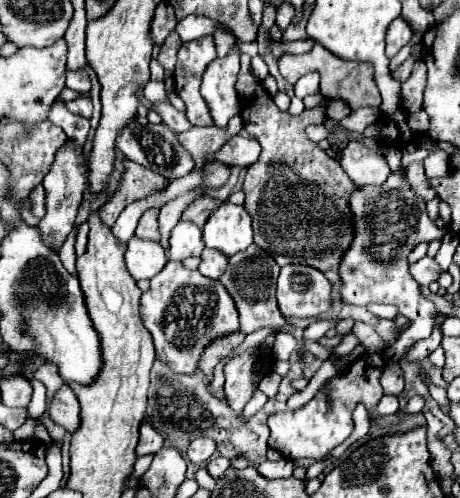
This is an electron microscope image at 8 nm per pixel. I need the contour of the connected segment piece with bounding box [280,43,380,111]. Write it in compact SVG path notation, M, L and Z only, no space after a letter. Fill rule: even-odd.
M314 43L314 47L308 53L280 57L280 73L288 83L296 83L300 77L304 77L310 71L320 73L320 93L326 99L342 99L350 105L352 111L356 111L358 107L378 107L380 105L380 93L374 81L374 67L370 63L342 61L340 57L334 57L328 49L324 49L318 43Z

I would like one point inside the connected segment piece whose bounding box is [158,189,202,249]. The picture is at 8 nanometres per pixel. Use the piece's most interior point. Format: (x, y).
(170, 214)

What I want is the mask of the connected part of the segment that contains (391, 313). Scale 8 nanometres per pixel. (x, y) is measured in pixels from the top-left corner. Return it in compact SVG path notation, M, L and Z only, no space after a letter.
M370 303L367 308L371 308L371 312L376 312L376 315L384 319L394 319L397 316L398 309L394 305L381 305Z

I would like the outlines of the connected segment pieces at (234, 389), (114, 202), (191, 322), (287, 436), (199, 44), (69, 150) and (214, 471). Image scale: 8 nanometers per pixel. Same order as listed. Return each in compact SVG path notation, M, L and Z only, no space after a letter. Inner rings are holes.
M256 347L246 349L224 365L226 403L238 413L244 409L244 405L250 401L256 389L256 383L252 379L252 365L256 361L256 353L258 353Z
M124 159L124 165L126 165L126 171L124 171L122 181L116 192L100 209L100 217L106 225L112 226L127 205L148 197L156 191L162 191L168 185L168 181L164 177L158 177L158 173L154 173L142 165L136 165L128 159Z
M168 261L166 267L150 279L150 289L142 293L140 315L144 327L152 333L156 355L174 373L194 373L198 357L208 341L238 331L238 309L226 287L218 279L208 279L200 271L190 271L178 261Z
M352 369L344 375L336 375L330 379L328 389L322 387L312 401L308 401L304 407L298 411L286 411L286 413L272 413L268 415L268 427L270 427L270 439L268 445L280 453L284 453L286 459L296 461L302 457L312 457L312 459L322 459L326 457L336 445L340 445L354 429L354 419L352 411L358 401L366 403L366 409L372 409L380 397L382 397L382 387L376 377L376 381L366 381L364 375L352 377ZM324 401L332 401L332 409L324 405Z
M200 37L196 41L182 43L178 49L178 63L174 69L174 85L180 99L186 103L186 117L192 125L210 125L210 111L200 95L202 73L210 61L216 59L216 47L212 37Z
M68 139L66 145L62 145L62 149L58 149L56 159L52 163L52 169L42 181L42 185L46 189L46 207L48 207L48 211L46 211L44 219L40 221L38 229L40 229L42 239L46 241L46 245L60 247L64 243L66 235L72 231L76 213L82 205L82 197L84 197L84 191L86 191L86 185L88 185L88 171L90 169L88 169L88 157L86 157L84 147L74 145L74 141Z
M216 457L208 463L208 473L214 477L214 479L220 479L224 475L224 471L230 467L230 461L226 457Z

